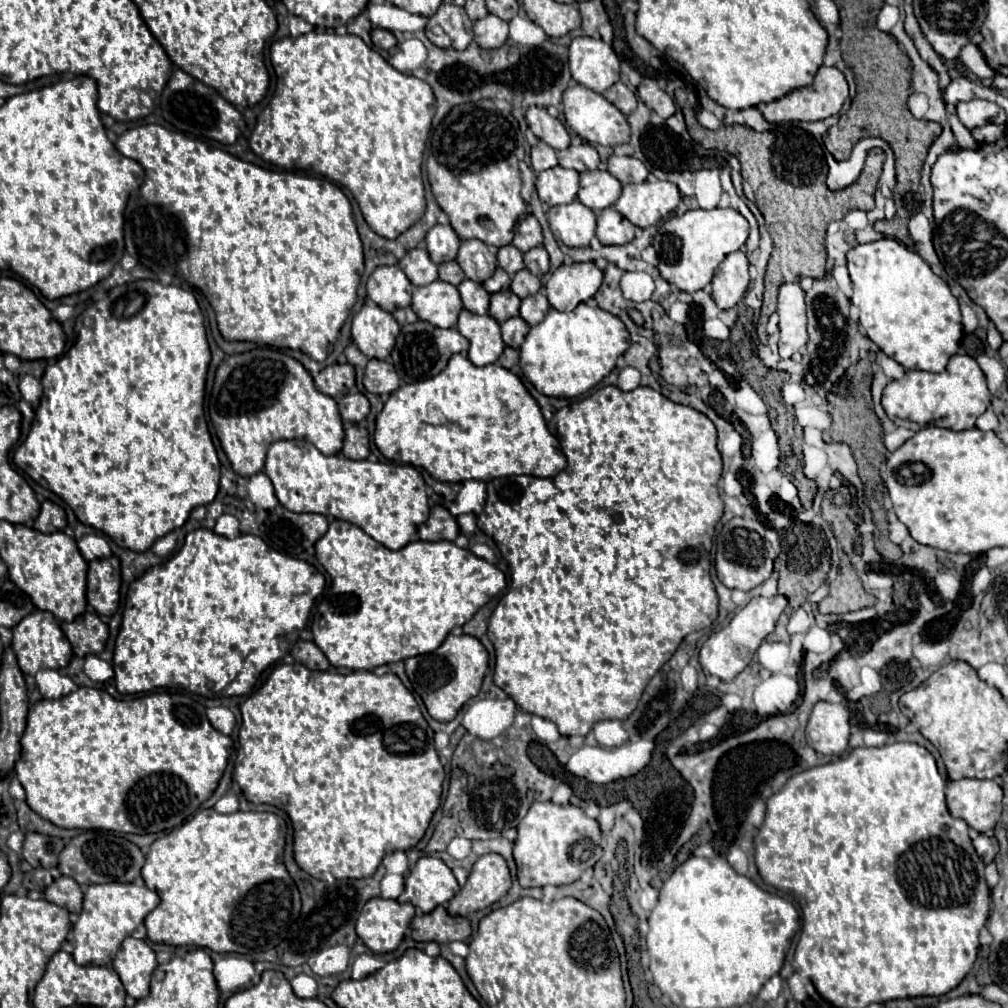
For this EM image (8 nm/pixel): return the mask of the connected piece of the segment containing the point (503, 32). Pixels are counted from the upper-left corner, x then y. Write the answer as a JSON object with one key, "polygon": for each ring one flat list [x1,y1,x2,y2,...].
{"polygon":[[494,14,474,22,474,40,480,48,500,48,508,38,508,22]]}

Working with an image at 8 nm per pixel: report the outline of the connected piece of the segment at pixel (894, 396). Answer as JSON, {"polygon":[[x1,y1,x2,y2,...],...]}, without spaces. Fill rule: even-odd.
{"polygon":[[956,354,950,358,946,370,940,374,908,370,904,378,892,380,884,388,882,406,890,420,898,426,914,422,920,426,934,424,950,430,968,430,974,428,976,418,982,416,990,406,990,392,986,386,986,376,976,360,968,354]]}

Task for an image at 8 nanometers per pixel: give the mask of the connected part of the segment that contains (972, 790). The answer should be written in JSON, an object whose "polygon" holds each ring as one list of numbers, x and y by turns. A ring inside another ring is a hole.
{"polygon":[[962,778,948,782,946,804,952,816,962,818,982,834,990,834,1002,814,1002,788,994,780]]}

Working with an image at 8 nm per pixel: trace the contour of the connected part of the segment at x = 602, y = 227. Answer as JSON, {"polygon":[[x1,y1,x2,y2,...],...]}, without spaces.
{"polygon":[[604,208,598,216,596,236,602,244,626,244,634,238,634,224,618,214,614,208]]}

